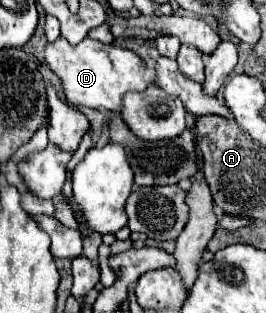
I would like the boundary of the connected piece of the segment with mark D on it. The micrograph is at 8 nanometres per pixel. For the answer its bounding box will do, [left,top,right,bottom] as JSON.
[46,38,156,112]

